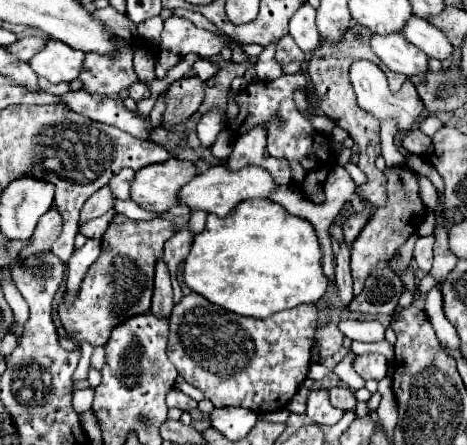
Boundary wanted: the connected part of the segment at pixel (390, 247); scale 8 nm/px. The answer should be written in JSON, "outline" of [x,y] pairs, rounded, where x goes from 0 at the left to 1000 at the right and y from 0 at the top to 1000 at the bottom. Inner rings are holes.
{"outline":[[[863,373],[854,378],[829,378],[829,463],[807,467],[799,485],[790,490],[790,503],[773,517],[769,535],[756,544],[752,557],[752,620],[756,620],[756,656],[760,665],[777,652],[777,634],[790,620],[794,602],[807,598],[816,584],[837,584],[854,557],[867,548],[867,539],[893,517],[893,508],[906,499],[914,472],[897,445],[897,422],[893,422],[893,400],[867,382]]]}

